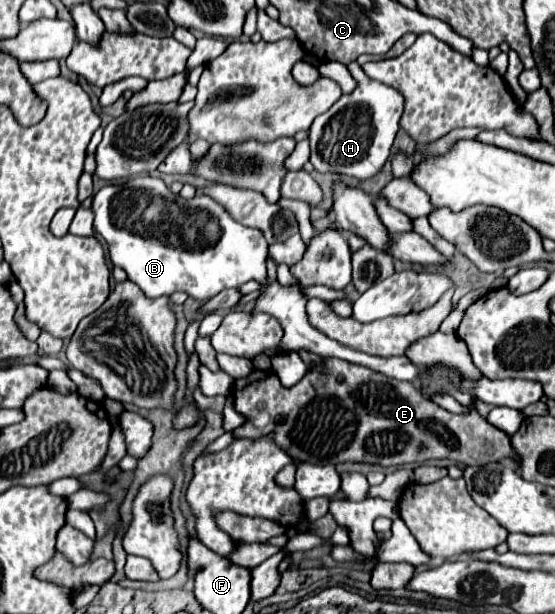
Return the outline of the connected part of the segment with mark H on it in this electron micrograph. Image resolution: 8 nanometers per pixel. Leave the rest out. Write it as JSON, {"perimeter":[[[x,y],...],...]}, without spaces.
{"perimeter":[[[356,62],[348,64],[348,70],[356,80],[356,88],[314,120],[310,128],[310,162],[318,172],[366,180],[374,176],[390,156],[390,148],[398,132],[398,120],[404,110],[404,96],[392,86],[370,80]]]}

